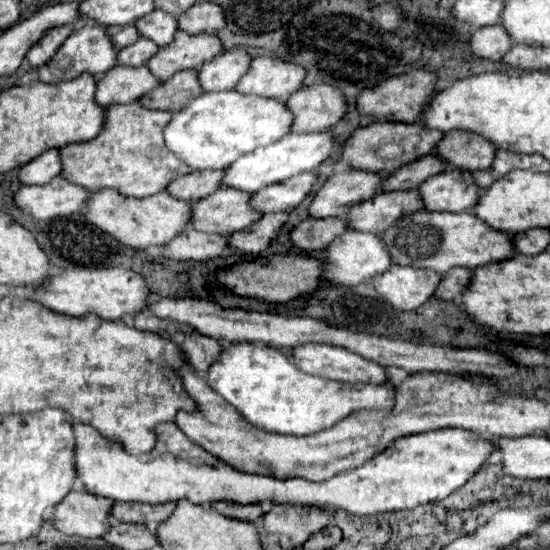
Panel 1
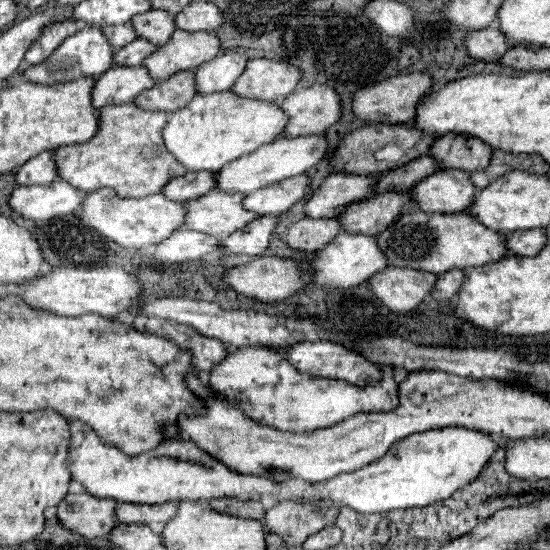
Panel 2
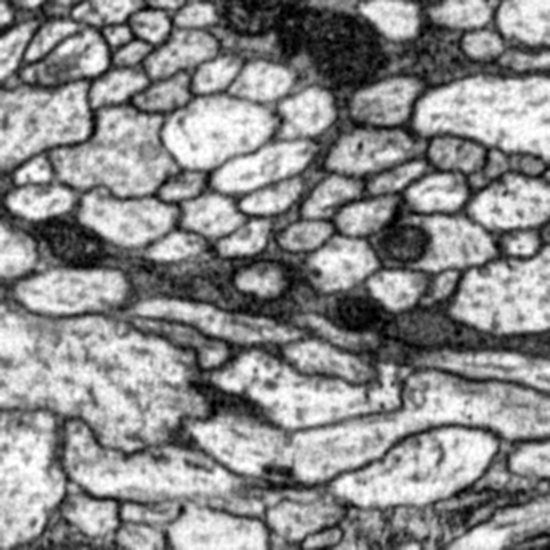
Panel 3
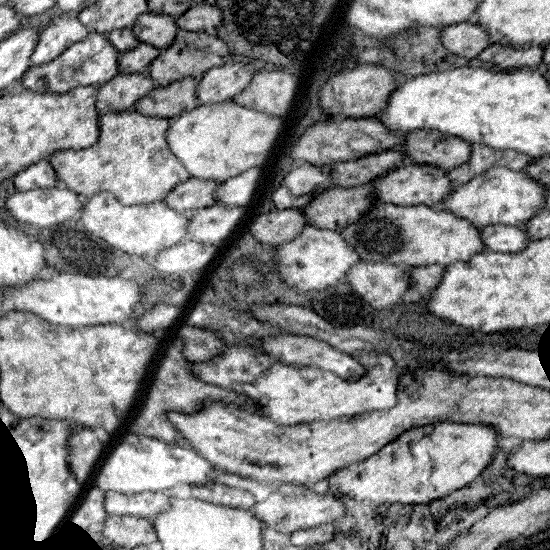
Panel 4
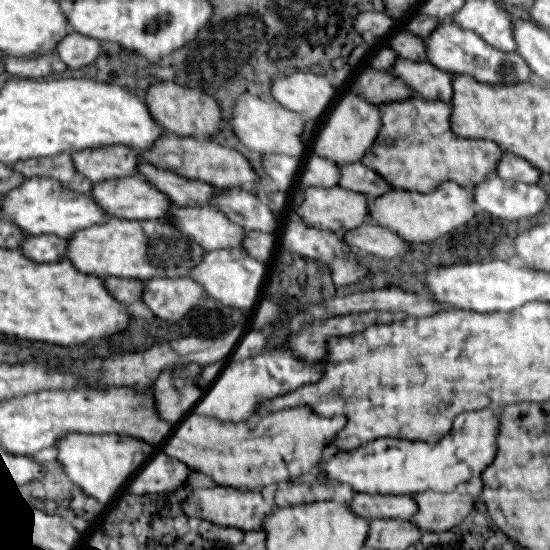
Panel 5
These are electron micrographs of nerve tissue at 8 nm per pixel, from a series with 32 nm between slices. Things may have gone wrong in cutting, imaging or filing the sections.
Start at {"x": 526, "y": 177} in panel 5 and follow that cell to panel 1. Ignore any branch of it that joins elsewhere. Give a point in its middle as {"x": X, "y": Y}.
{"x": 39, "y": 172}

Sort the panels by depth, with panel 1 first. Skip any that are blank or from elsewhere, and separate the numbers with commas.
1, 2, 3, 4, 5

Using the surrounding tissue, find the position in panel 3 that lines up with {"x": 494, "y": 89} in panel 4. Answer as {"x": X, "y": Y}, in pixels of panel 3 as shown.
{"x": 506, "y": 95}

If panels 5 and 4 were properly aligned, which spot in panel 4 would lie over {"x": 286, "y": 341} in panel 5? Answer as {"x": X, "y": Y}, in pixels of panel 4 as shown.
{"x": 235, "y": 343}

